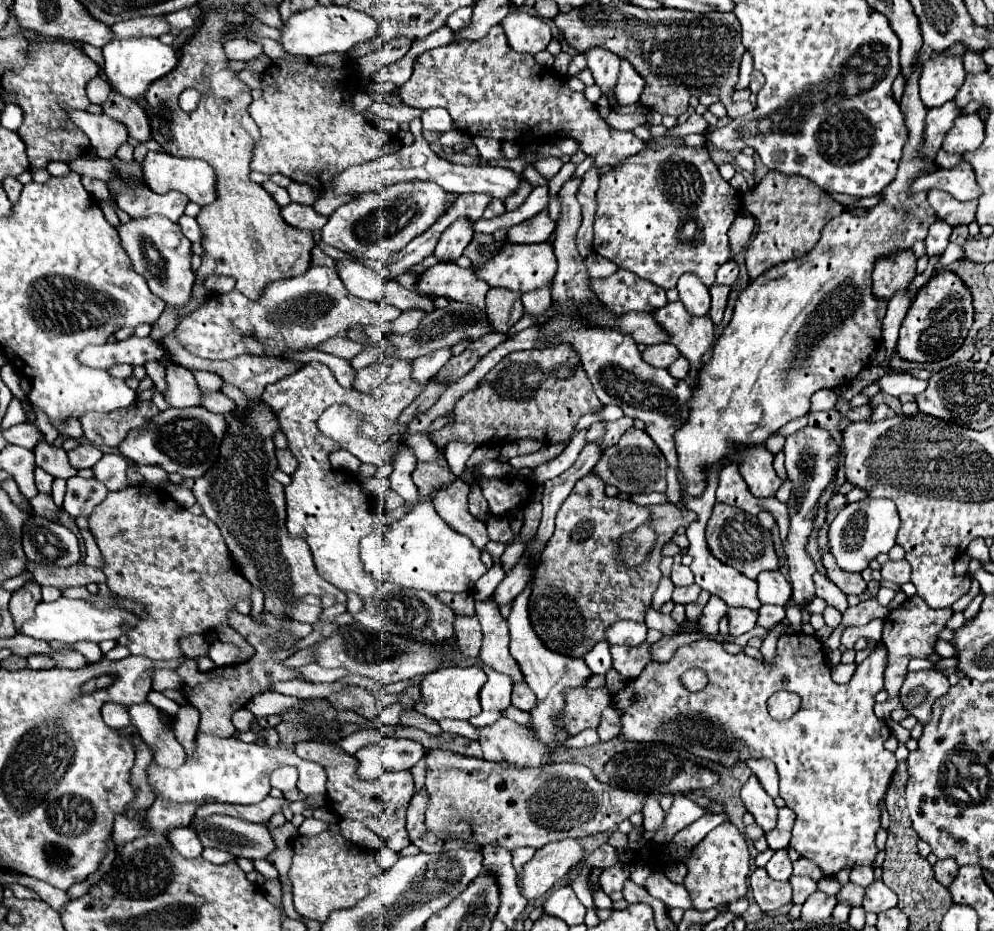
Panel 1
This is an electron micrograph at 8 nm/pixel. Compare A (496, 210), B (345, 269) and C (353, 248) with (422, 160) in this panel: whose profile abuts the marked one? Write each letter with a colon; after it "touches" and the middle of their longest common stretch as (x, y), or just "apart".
A: touches (498, 198)
B: apart
C: touches (406, 181)

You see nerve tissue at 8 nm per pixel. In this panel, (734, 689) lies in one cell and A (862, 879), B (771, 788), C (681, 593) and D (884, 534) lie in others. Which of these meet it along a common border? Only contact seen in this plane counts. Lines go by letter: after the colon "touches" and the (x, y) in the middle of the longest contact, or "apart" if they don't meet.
A: touches (861, 865)
B: touches (773, 764)
C: apart
D: apart

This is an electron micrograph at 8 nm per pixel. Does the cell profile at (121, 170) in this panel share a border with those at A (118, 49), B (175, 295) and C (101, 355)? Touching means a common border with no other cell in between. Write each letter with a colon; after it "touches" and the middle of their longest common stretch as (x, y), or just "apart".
A: apart
B: touches (157, 214)
C: apart

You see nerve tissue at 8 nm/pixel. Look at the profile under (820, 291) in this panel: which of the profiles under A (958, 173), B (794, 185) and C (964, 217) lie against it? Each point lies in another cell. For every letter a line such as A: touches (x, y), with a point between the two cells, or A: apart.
A: touches (910, 188)
B: touches (800, 256)
C: touches (929, 205)

